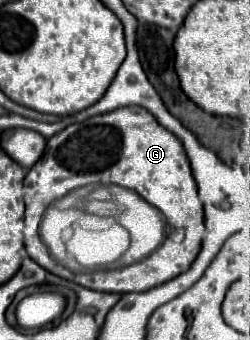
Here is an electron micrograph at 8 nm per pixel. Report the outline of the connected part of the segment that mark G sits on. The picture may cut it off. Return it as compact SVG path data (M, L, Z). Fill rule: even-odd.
M129 105L103 115L89 117L81 123L73 123L53 135L41 159L29 169L23 181L25 189L25 251L29 257L41 265L45 271L73 281L81 287L105 293L133 293L153 289L189 269L201 249L201 233L203 233L203 205L197 195L197 187L189 169L189 161L185 157L183 145L177 137L173 137L167 129L161 129L157 121L147 113L147 109ZM91 185L121 185L137 191L145 201L155 205L167 221L167 239L159 249L155 249L149 257L139 263L133 263L123 269L113 271L95 271L95 273L73 273L59 263L55 263L45 245L39 239L37 227L47 205L69 191Z

